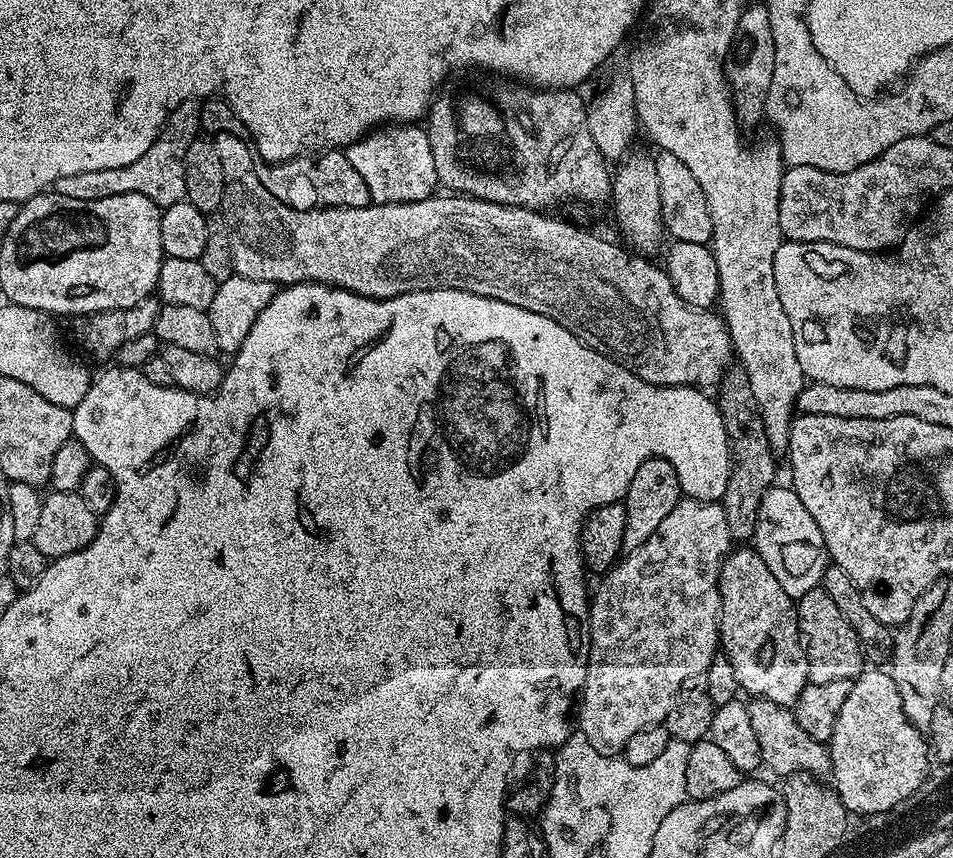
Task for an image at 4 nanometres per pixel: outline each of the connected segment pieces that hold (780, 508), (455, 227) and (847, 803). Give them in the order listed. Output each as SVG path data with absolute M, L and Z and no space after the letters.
M770 487L766 494L762 494L762 506L758 506L752 540L757 554L766 566L770 566L770 574L778 578L782 590L786 590L788 596L799 598L821 587L826 569L826 549L822 530L818 530L818 522L810 518L806 506L802 506L802 498L798 498L792 487L780 487Z
M221 130L214 136L216 157L222 166L222 174L224 175L224 200L220 204L220 211L224 213L224 221L228 224L232 257L236 267L235 273L238 275L258 279L262 282L270 282L277 286L329 284L331 288L341 288L359 296L369 296L371 300L389 300L402 294L425 292L426 290L462 290L470 294L510 302L510 306L518 306L522 310L530 310L534 314L542 314L546 318L558 322L558 326L570 330L570 334L574 334L574 338L578 338L587 348L592 348L603 356L609 356L614 362L618 362L638 378L642 378L651 384L662 384L666 388L683 386L701 390L715 389L733 363L732 336L728 332L727 326L724 325L723 315L703 308L690 308L686 302L682 302L682 298L678 298L668 273L659 263L651 262L638 254L631 254L619 243L617 243L618 245L611 244L610 241L603 240L602 237L595 236L594 233L587 232L584 228L575 228L574 225L567 224L564 220L555 220L552 214L545 214L540 210L508 208L504 204L476 200L472 196L459 194L443 194L444 196L433 194L427 196L425 200L406 202L405 204L370 203L365 208L321 208L311 212L294 210L290 206L278 203L274 197L269 196L256 173L257 157L254 155L249 141L243 135L241 136L235 136L234 133L227 132L227 130Z
M872 666L860 673L852 681L852 689L846 698L842 711L838 713L838 722L834 725L834 734L828 741L828 757L832 759L830 769L831 783L834 785L844 809L855 808L861 812L872 812L888 808L900 797L908 795L920 781L926 779L930 771L930 744L925 733L916 728L906 718L902 710L902 698L898 695L898 686L894 686L891 671L880 666Z

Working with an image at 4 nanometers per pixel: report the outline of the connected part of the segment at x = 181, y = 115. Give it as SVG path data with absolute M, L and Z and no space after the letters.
M199 99L183 100L173 110L168 121L162 126L158 138L130 166L114 166L114 170L86 170L82 174L66 174L59 176L54 185L54 191L62 194L62 198L110 198L114 194L142 194L148 196L160 209L174 206L174 202L186 197L186 150L190 150L190 142L201 135Z

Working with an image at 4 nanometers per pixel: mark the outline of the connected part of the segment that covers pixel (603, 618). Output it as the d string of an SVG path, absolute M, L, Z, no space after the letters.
M682 498L666 514L666 519L658 522L658 530L642 542L633 552L627 553L623 558L616 561L607 572L603 573L601 582L594 588L594 595L590 600L588 610L588 633L590 634L590 654L588 655L588 669L586 670L586 682L582 689L582 695L578 700L578 730L598 750L598 754L619 757L623 753L626 742L638 734L638 730L653 728L655 724L663 724L670 714L670 706L686 678L694 678L694 674L707 672L710 662L718 654L720 643L720 567L724 564L724 558L733 547L734 541L730 534L730 526L726 522L726 510L720 502L702 502Z

